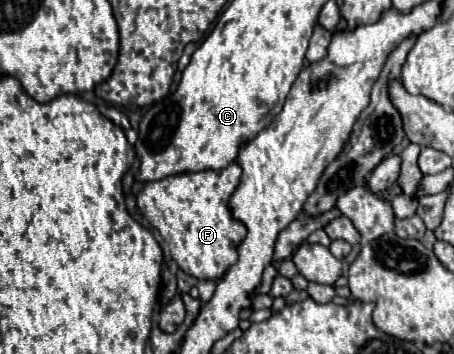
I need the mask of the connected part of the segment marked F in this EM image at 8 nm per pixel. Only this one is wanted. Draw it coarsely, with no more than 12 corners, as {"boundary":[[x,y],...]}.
{"boundary":[[242,168],[148,182],[136,198],[198,280],[238,262],[228,200]]}

